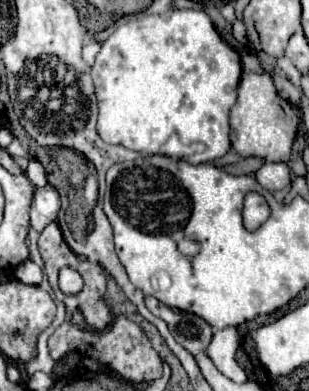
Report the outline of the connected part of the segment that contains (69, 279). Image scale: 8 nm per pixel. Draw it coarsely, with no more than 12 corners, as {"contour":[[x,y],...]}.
{"contour":[[72,268],[60,270],[60,290],[68,296],[78,294],[84,280]]}

